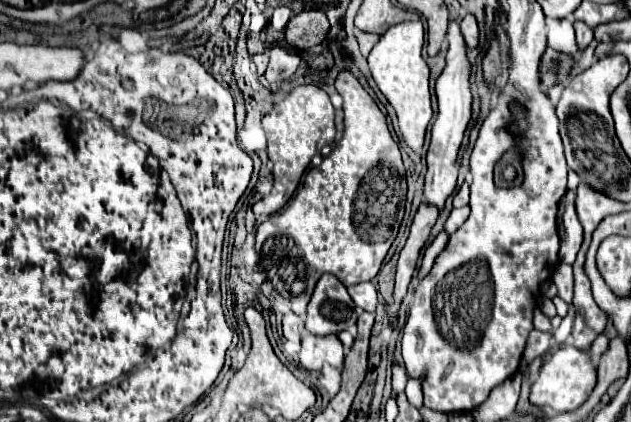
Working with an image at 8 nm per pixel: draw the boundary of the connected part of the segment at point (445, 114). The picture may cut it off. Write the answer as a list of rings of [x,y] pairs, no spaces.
[[[452,21],[448,29],[446,67],[434,87],[436,99],[438,99],[438,117],[432,125],[432,139],[430,139],[430,149],[428,149],[428,173],[426,173],[426,185],[424,185],[424,203],[438,207],[438,211],[444,209],[448,195],[452,195],[452,191],[456,189],[456,179],[458,179],[456,157],[458,157],[458,149],[460,149],[466,125],[470,121],[470,113],[472,113],[470,75],[472,75],[472,65],[468,61],[468,47],[460,33],[458,21]]]

